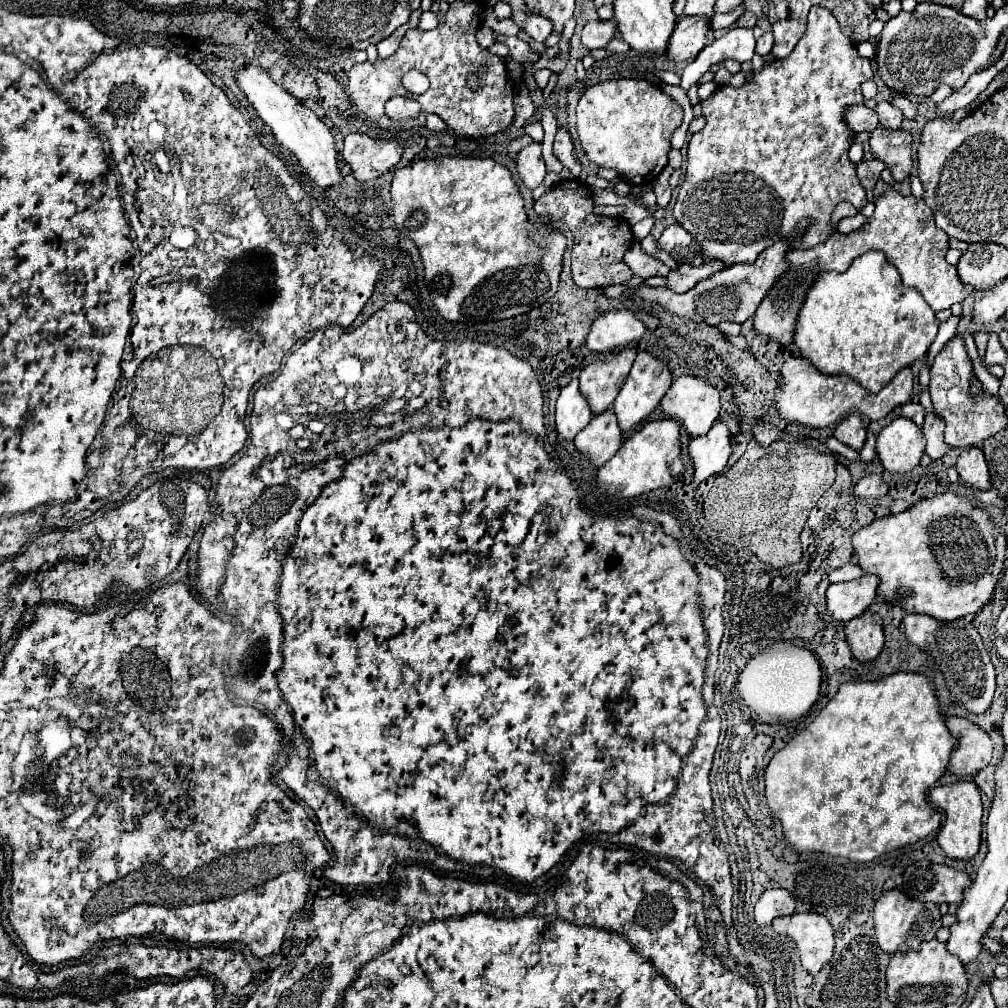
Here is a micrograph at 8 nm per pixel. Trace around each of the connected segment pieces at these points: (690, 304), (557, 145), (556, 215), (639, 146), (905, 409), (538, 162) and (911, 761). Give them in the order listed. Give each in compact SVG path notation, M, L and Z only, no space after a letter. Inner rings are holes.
M778 241L772 247L764 249L758 255L754 265L726 267L726 269L698 281L698 285L692 287L686 293L674 293L668 287L640 285L634 291L634 297L642 297L642 301L656 303L670 315L678 315L682 319L690 319L690 321L696 321L696 323L706 323L706 325L718 325L722 321L744 323L746 319L750 319L754 315L754 311L758 307L758 301L764 299L764 295L768 293L772 283L786 271L786 265L788 265L784 261L786 251L790 251L790 245L786 245L786 241Z
M558 131L556 133L556 139L554 139L554 157L558 157L566 169L570 169L574 175L578 175L580 163L574 159L572 149L574 147L572 147L570 135L566 131Z
M566 179L560 181L556 187L552 187L546 195L542 195L534 203L536 215L540 215L540 221L544 225L564 227L572 235L572 279L580 287L608 287L608 285L620 285L630 281L632 273L628 265L622 261L626 249L634 243L634 235L630 231L630 225L626 219L616 217L602 217L594 213L594 201L590 195L590 189L576 181ZM568 191L568 193L566 193Z
M610 79L584 91L576 107L576 131L588 159L620 173L630 185L654 181L668 163L670 139L682 123L682 107L646 79Z
M906 403L906 405L902 405L902 415L904 415L904 417L908 417L908 419L912 419L918 427L922 427L926 411L922 409L922 405L920 405L920 403Z
M530 143L526 145L518 157L516 157L516 167L518 167L518 175L522 179L522 183L528 189L534 189L542 183L544 175L546 175L546 167L544 167L544 159L542 159L542 147L540 143Z
M894 673L878 681L844 683L818 717L770 759L764 773L766 801L782 823L788 847L796 853L824 853L870 863L938 829L940 813L930 805L926 791L946 771L954 747L956 741L938 711L932 681L924 675Z

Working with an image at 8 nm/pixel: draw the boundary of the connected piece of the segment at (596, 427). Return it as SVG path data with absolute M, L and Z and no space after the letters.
M612 409L594 415L592 421L576 435L576 449L590 461L592 467L602 467L622 445L622 431Z

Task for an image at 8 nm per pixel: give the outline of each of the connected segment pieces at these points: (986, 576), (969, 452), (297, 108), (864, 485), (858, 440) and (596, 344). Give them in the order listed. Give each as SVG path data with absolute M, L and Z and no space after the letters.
M956 493L922 499L898 515L872 521L852 535L852 547L862 571L880 577L878 597L888 605L900 605L908 613L930 615L938 621L954 621L980 611L992 599L1006 557L1006 537L996 531L984 507Z
M970 447L962 451L962 455L956 461L956 471L966 485L972 485L980 491L990 489L990 473L980 447Z
M248 65L248 67L238 69L236 71L236 83L246 93L248 101L254 105L254 109L260 115L260 119L272 129L276 141L298 159L298 163L304 169L304 173L318 187L340 185L342 175L340 175L340 169L336 165L336 151L334 151L332 133L328 131L328 127L308 107L300 105L300 101L296 97L292 97L280 85L272 83L268 79L268 75L256 65Z
M868 475L854 485L854 495L860 499L880 499L888 493L888 485L882 475Z
M848 415L834 431L834 437L842 441L844 445L860 451L864 441L866 441L866 427L860 419L860 415Z
M612 311L602 315L590 327L586 347L596 353L624 349L642 339L646 327L630 311Z

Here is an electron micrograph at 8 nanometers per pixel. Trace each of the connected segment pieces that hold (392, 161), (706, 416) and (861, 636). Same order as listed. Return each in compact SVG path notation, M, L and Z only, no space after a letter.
M348 133L344 137L342 155L358 181L370 181L390 171L400 161L402 145L384 139L376 141L362 133Z
M682 375L670 385L660 407L666 417L680 421L690 437L700 437L718 417L720 395L704 379Z
M866 611L846 623L846 643L860 663L870 663L884 647L882 621L878 615Z

